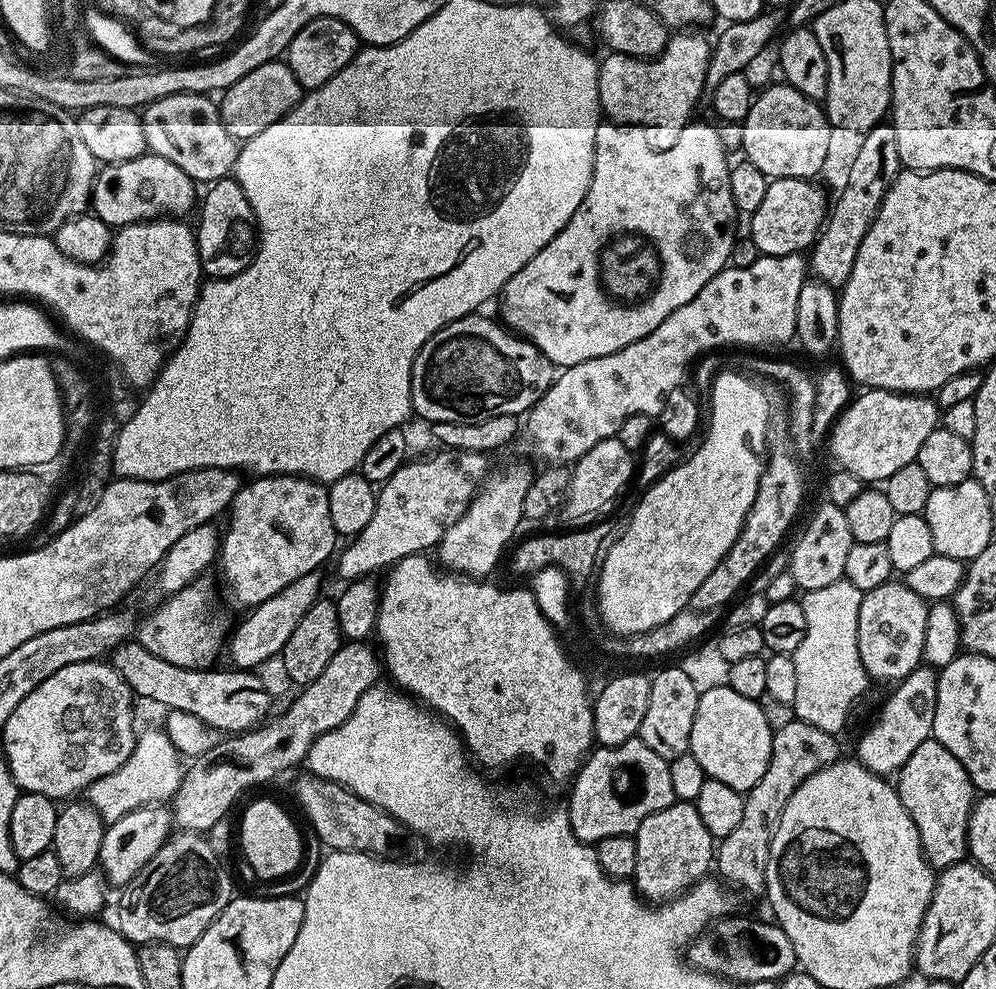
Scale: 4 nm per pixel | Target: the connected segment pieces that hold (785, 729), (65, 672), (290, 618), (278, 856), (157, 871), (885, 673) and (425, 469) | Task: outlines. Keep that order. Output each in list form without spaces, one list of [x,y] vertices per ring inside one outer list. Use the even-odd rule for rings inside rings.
[[[789,718],[781,728],[777,727],[773,731],[766,774],[762,774],[759,782],[746,793],[742,819],[739,820],[734,834],[722,837],[714,852],[715,871],[720,871],[719,875],[725,881],[728,879],[729,885],[737,884],[752,896],[764,892],[772,836],[782,818],[782,810],[786,810],[790,794],[794,794],[794,790],[798,790],[798,786],[802,786],[802,782],[810,778],[810,774],[818,774],[818,770],[841,759],[840,744],[836,740],[839,739],[833,733],[818,730],[818,726],[810,726],[810,722],[802,722],[795,718]]]
[[[99,659],[63,666],[42,681],[19,702],[2,729],[2,754],[17,789],[46,794],[51,800],[64,802],[83,793],[94,782],[98,782],[98,778],[114,774],[114,770],[121,768],[126,758],[130,758],[136,745],[138,727],[136,728],[136,716],[132,713],[132,700],[134,701],[134,693],[122,674],[118,674],[111,663],[101,662]]]
[[[319,571],[302,574],[302,578],[296,578],[290,582],[290,586],[274,594],[274,598],[266,598],[266,602],[257,604],[237,628],[235,625],[226,644],[226,656],[232,659],[233,669],[256,670],[259,669],[259,664],[264,664],[275,656],[277,659],[283,653],[286,642],[290,642],[290,634],[294,634],[298,622],[302,622],[306,610],[310,610],[310,606],[321,599],[320,575]]]
[[[256,800],[238,822],[238,846],[244,851],[244,860],[260,880],[280,880],[300,864],[304,856],[304,840],[300,828],[288,817],[288,812],[272,800]]]
[[[180,830],[169,836],[158,854],[121,891],[118,931],[137,946],[169,944],[187,950],[234,899],[232,880],[222,861],[199,832]]]
[[[889,582],[882,586],[874,586],[874,590],[864,593],[862,606],[858,606],[858,658],[862,658],[862,666],[873,681],[901,682],[912,671],[921,667],[926,642],[928,605],[929,601],[918,598],[918,594],[914,594],[914,590],[907,588],[903,582]]]
[[[436,450],[433,456],[428,456],[425,460],[409,459],[402,465],[390,479],[379,485],[376,497],[376,509],[366,522],[366,526],[356,536],[351,537],[350,542],[339,551],[335,557],[336,576],[340,582],[351,582],[371,577],[372,572],[379,568],[388,568],[391,564],[396,564],[399,560],[404,560],[407,556],[416,556],[419,552],[435,549],[440,540],[446,534],[450,526],[466,514],[470,502],[481,491],[486,477],[489,475],[489,457],[482,452],[454,452],[451,450]]]

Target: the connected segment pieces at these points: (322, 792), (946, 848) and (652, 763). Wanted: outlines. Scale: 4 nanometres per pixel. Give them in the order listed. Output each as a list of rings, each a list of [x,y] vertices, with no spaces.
[[[305,774],[296,784],[296,800],[304,811],[306,819],[312,823],[316,836],[325,844],[325,849],[333,852],[364,852],[367,856],[388,858],[400,844],[402,825],[392,817],[386,808],[363,800],[358,794],[334,781],[320,776]]]
[[[928,739],[910,754],[895,779],[896,793],[918,830],[928,865],[933,870],[943,870],[965,863],[968,856],[968,823],[972,806],[978,799],[978,790],[972,785],[970,774],[966,774],[962,762],[958,762],[946,746]]]
[[[639,738],[622,742],[622,746],[597,747],[589,752],[570,787],[572,793],[566,805],[570,826],[582,843],[593,846],[602,838],[614,838],[614,834],[635,834],[642,818],[677,803],[670,783],[669,761],[654,754]]]

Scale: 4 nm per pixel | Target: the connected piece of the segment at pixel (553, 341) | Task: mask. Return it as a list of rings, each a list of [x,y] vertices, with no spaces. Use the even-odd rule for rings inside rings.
[[[602,122],[596,131],[592,181],[586,190],[586,198],[582,198],[582,206],[574,210],[570,222],[566,222],[564,229],[546,247],[538,250],[538,254],[534,254],[534,258],[526,262],[526,266],[522,266],[522,270],[518,270],[518,274],[514,274],[514,278],[510,278],[510,282],[506,282],[506,286],[499,293],[500,312],[505,320],[503,323],[513,333],[530,341],[554,366],[566,369],[590,358],[614,354],[646,338],[654,330],[658,330],[658,326],[662,326],[662,322],[666,322],[666,318],[670,318],[670,314],[674,314],[678,306],[686,306],[686,302],[690,302],[690,298],[694,298],[694,294],[698,294],[698,290],[702,290],[702,286],[706,286],[706,282],[710,282],[710,278],[718,275],[731,261],[732,247],[736,245],[738,239],[736,233],[738,213],[734,194],[730,194],[730,159],[728,160],[728,152],[724,149],[724,140],[720,137],[719,130],[715,128],[717,125],[696,123],[690,122],[680,131],[679,136],[675,137],[673,144],[676,145],[673,148],[664,148],[659,152],[658,149],[648,145],[649,133],[640,125]]]

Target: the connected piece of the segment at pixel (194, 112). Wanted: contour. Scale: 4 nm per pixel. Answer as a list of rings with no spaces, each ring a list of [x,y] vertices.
[[[179,92],[155,100],[143,109],[148,152],[174,162],[178,170],[186,170],[191,180],[215,182],[225,179],[236,167],[238,141],[226,130],[217,101],[211,95]]]

